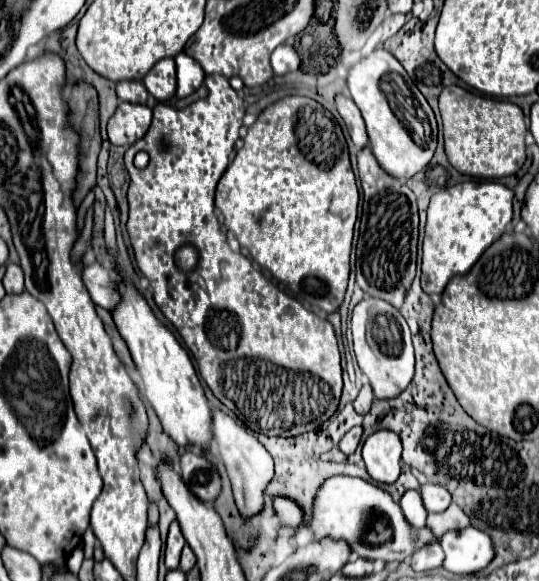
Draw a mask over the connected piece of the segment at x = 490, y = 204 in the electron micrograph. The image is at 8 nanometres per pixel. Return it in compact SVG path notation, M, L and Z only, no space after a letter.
M468 180L442 188L430 198L420 276L426 294L442 294L452 276L466 274L482 252L504 234L512 220L512 198L514 192L510 188L490 180Z

